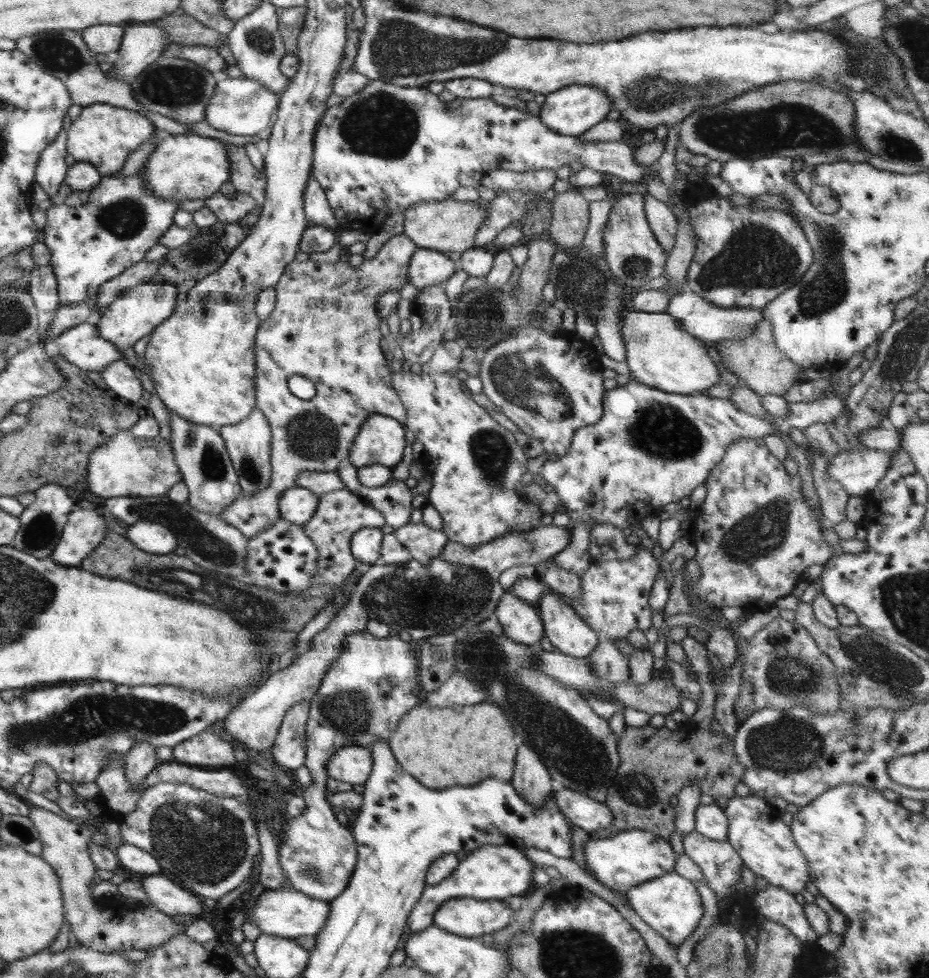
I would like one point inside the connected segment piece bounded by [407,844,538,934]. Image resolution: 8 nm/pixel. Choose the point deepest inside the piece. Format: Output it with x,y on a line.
490,872

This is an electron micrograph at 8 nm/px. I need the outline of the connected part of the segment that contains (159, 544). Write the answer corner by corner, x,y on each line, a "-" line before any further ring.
154,520
135,522
122,532
140,550
152,554
172,553
177,547
177,536
168,526

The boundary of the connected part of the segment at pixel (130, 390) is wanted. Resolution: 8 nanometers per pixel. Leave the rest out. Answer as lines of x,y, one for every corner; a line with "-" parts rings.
122,358
109,364
101,371
101,375
109,388
118,396
132,400
133,403
136,403
138,398
142,398
142,384
140,384
140,380
132,372
132,368
122,362

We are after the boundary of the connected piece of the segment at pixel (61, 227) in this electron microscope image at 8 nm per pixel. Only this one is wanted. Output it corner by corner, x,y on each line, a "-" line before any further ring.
144,172
130,175
121,174
102,176
100,182
89,191
88,203
82,206
53,205
46,210
48,220
43,228
45,239
43,244
50,250
49,266
57,279
58,294
61,305
76,304
86,299
97,297
99,288
108,280
122,275
128,268
142,263
144,254
158,245
160,236
168,232
174,223
174,215
179,210
180,201
166,201
154,196
147,190
147,181

